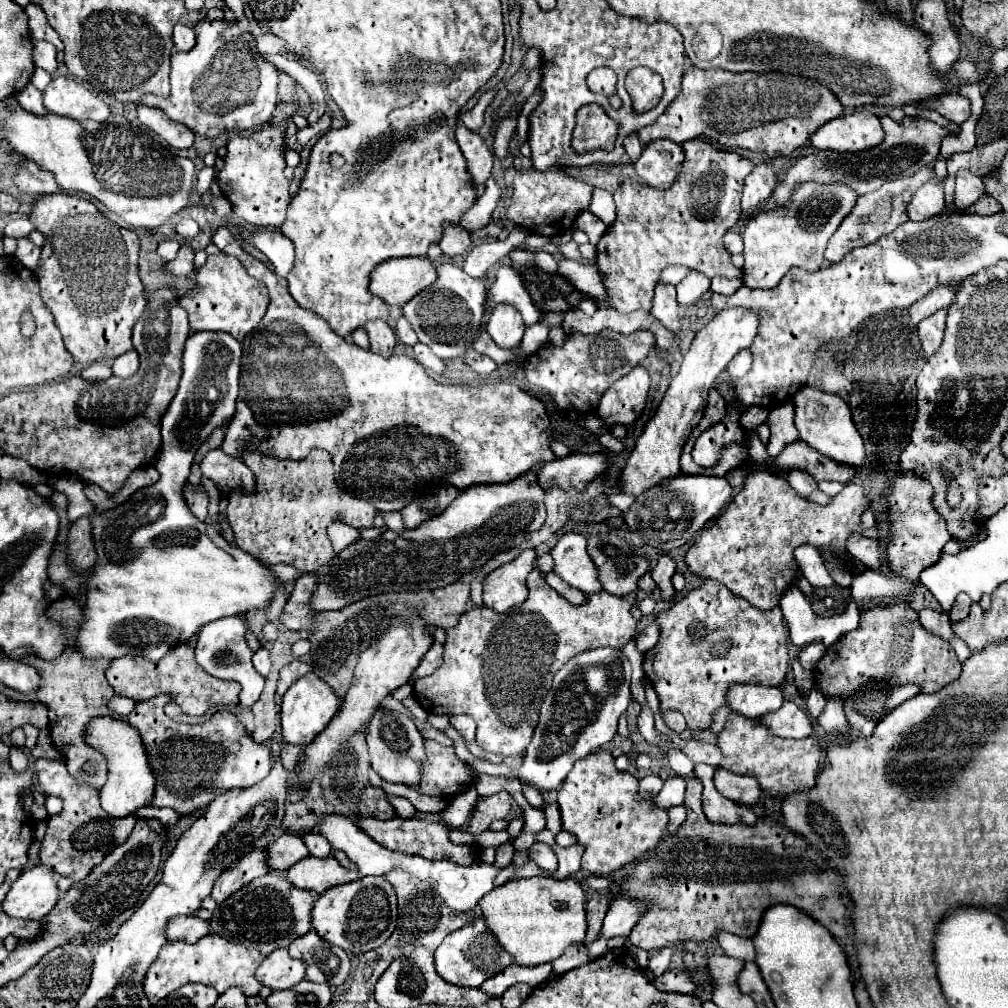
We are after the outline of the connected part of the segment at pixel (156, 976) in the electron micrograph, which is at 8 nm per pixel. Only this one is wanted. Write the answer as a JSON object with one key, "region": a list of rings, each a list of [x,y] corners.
{"region":[[[208,934],[200,938],[196,944],[186,942],[168,942],[160,950],[160,956],[154,960],[152,968],[148,968],[144,976],[144,994],[148,996],[150,1006],[156,1006],[164,996],[174,992],[176,988],[190,984],[190,982],[202,982],[208,986],[214,986],[220,994],[228,988],[236,986],[246,996],[256,996],[262,988],[262,984],[256,980],[254,972],[260,966],[264,956],[258,950],[246,948],[242,944],[236,944],[232,940],[220,938],[216,934]]]}

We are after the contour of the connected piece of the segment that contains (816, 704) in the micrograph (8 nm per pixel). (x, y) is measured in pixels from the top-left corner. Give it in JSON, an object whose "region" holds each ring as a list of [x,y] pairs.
{"region":[[[814,686],[806,698],[807,710],[814,720],[818,720],[820,714],[824,712],[824,708],[826,708],[826,700],[824,700],[824,696],[820,696],[820,694],[822,694],[822,692]]]}

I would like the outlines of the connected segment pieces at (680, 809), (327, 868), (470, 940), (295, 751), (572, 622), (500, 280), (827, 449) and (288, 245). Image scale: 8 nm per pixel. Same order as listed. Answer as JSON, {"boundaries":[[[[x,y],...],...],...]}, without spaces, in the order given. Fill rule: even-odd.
{"boundaries":[[[[684,805],[674,806],[668,811],[669,815],[669,828],[668,831],[670,834],[676,834],[678,828],[686,819],[686,809]]],[[[308,856],[300,862],[296,862],[288,870],[288,882],[302,890],[314,890],[318,894],[326,892],[332,886],[346,884],[358,878],[358,874],[342,868],[336,858],[314,858]]],[[[476,918],[464,928],[448,934],[442,946],[434,952],[434,958],[436,958],[436,972],[440,974],[440,978],[464,988],[480,988],[484,980],[488,980],[490,976],[494,976],[496,972],[504,970],[514,962],[512,956],[498,946],[494,934],[486,928],[482,918]]],[[[284,744],[282,752],[280,752],[280,760],[284,762],[284,766],[292,772],[292,776],[298,774],[298,764],[300,764],[300,756],[304,754],[304,748],[294,746],[294,744]]],[[[534,568],[528,574],[528,598],[518,608],[512,608],[504,614],[492,612],[488,608],[474,608],[460,616],[460,624],[446,632],[446,644],[444,644],[444,664],[430,676],[418,678],[414,684],[416,700],[422,704],[426,712],[432,714],[470,714],[476,720],[476,742],[486,752],[512,756],[512,754],[524,754],[532,732],[538,724],[538,712],[544,696],[548,694],[552,686],[552,678],[558,672],[560,666],[564,666],[572,656],[600,648],[622,648],[626,642],[630,642],[636,634],[636,620],[630,614],[632,604],[624,598],[614,598],[608,592],[588,596],[588,604],[572,606],[568,604],[556,590],[548,586],[544,580],[544,574]]],[[[500,266],[496,272],[496,280],[488,286],[486,306],[494,310],[498,304],[512,304],[522,314],[526,326],[532,326],[540,320],[538,308],[532,304],[528,292],[522,286],[520,274],[512,266]]],[[[804,386],[796,394],[794,404],[796,404],[796,428],[804,442],[808,442],[812,448],[816,448],[818,452],[822,452],[824,456],[828,456],[832,460],[838,460],[838,462],[844,462],[844,464],[850,464],[856,468],[864,466],[862,436],[852,422],[852,412],[850,412],[848,404],[840,396]]],[[[238,225],[238,234],[244,242],[258,248],[272,264],[278,276],[286,276],[294,268],[294,244],[276,230],[264,230],[264,232],[250,232],[244,230],[244,226]]]]}

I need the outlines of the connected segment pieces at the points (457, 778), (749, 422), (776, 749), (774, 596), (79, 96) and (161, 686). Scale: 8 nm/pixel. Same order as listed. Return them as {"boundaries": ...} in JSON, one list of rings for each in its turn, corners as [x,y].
{"boundaries":[[[[426,740],[424,748],[426,748],[426,762],[422,768],[420,784],[410,784],[408,788],[416,790],[418,794],[436,796],[446,802],[466,792],[474,780],[474,774],[456,756],[454,748],[442,746],[432,740]]],[[[752,406],[752,408],[748,408],[748,410],[746,410],[746,414],[742,414],[740,424],[742,424],[744,428],[748,428],[748,430],[754,430],[758,424],[766,422],[766,416],[768,416],[768,414],[768,408],[762,406]]],[[[732,712],[732,716],[728,716],[728,724],[724,724],[724,732],[718,734],[718,748],[724,756],[720,768],[734,774],[754,774],[760,780],[760,786],[770,792],[770,796],[794,794],[816,786],[823,748],[812,736],[804,740],[776,738],[754,720]]],[[[746,460],[744,470],[748,474],[742,490],[714,520],[714,526],[702,530],[698,542],[686,554],[686,564],[692,574],[720,580],[732,594],[742,596],[750,604],[768,610],[780,602],[784,590],[796,580],[798,566],[792,552],[800,544],[828,546],[838,556],[844,552],[850,532],[876,538],[876,528],[860,530],[860,514],[864,512],[862,486],[848,482],[830,504],[820,506],[800,496],[794,498],[796,492],[792,492],[786,478],[764,468],[764,464]]],[[[54,78],[48,88],[44,88],[42,96],[46,110],[58,116],[68,116],[74,120],[92,118],[96,122],[106,122],[110,116],[108,104],[74,78]]],[[[198,634],[192,636],[188,644],[178,644],[176,648],[172,648],[172,652],[168,652],[168,656],[164,656],[164,660],[158,660],[156,664],[152,664],[150,660],[144,660],[144,656],[116,658],[106,670],[106,678],[116,694],[128,696],[136,702],[148,700],[158,694],[170,694],[170,698],[184,710],[184,714],[190,714],[190,716],[204,716],[214,704],[236,706],[240,684],[232,680],[218,680],[210,676],[208,672],[204,672],[204,668],[200,668],[200,664],[196,664],[194,660],[196,640],[198,640]]]]}

